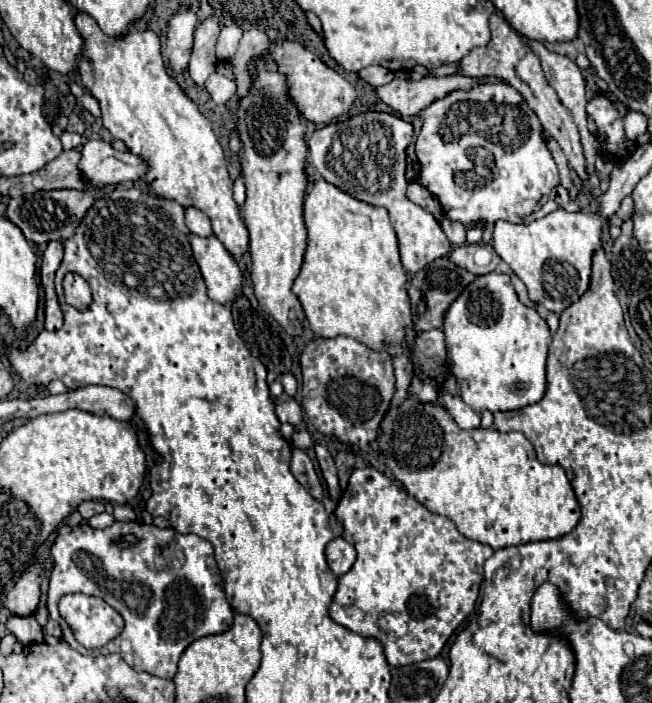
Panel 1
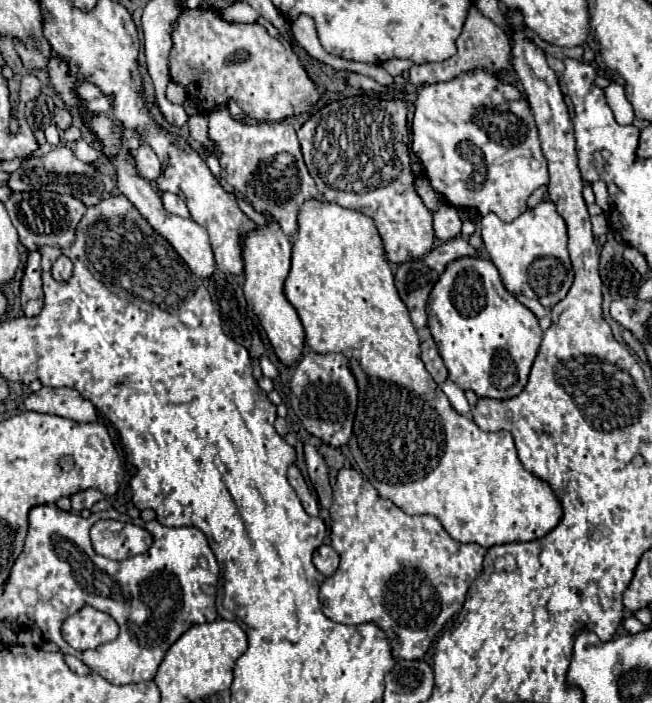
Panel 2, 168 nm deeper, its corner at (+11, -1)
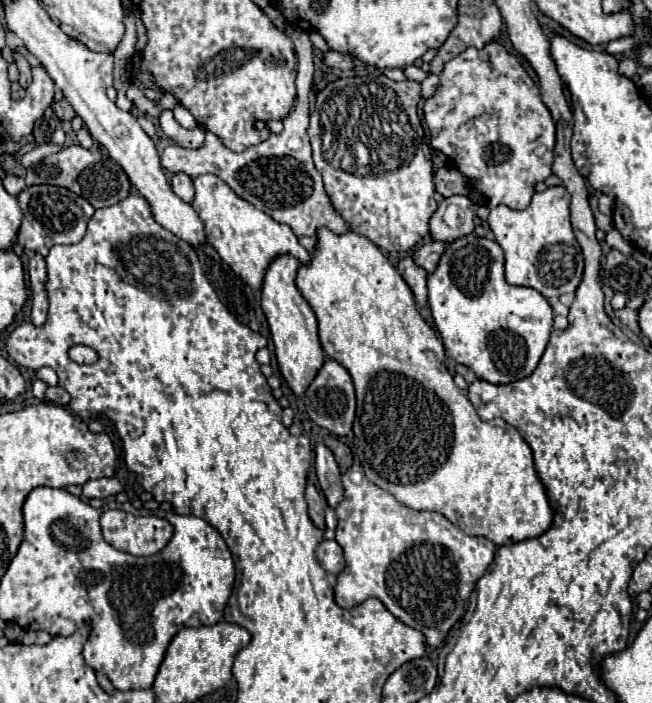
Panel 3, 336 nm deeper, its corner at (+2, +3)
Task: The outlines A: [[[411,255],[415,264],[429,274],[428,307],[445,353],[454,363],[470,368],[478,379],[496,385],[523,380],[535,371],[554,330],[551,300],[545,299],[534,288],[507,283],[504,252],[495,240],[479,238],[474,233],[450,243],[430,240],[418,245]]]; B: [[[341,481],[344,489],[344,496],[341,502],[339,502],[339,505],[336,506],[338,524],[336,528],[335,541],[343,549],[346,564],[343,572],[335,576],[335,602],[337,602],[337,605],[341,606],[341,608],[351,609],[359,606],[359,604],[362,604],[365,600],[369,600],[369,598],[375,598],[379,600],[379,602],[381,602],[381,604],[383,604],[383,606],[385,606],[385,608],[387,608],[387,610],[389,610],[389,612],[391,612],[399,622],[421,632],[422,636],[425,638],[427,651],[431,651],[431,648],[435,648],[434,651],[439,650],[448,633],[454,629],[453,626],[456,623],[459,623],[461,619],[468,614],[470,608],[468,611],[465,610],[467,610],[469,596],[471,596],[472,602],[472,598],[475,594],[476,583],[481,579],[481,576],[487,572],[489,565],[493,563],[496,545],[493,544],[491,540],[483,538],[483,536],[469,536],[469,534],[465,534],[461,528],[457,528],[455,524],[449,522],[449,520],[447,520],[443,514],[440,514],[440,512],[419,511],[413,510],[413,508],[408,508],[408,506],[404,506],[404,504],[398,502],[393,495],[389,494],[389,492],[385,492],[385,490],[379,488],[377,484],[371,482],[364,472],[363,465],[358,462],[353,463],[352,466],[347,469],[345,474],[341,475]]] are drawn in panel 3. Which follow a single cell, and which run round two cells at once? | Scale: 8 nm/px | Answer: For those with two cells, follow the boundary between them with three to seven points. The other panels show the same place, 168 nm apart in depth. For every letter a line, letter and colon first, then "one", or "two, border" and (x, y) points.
A: two, border (449, 243), (444, 249), (435, 269), (429, 274)
B: one

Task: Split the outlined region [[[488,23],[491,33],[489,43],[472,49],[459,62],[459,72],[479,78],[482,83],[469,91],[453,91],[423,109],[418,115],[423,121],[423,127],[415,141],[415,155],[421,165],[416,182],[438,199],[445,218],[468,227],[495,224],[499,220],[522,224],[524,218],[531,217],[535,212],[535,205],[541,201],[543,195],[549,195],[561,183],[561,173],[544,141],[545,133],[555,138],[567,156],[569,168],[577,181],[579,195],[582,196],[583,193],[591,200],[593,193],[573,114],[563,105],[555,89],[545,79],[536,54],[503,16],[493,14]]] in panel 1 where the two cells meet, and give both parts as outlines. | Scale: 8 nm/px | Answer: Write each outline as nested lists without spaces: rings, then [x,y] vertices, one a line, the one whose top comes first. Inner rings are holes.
[[[497,13],[489,17],[488,23],[491,40],[484,47],[472,49],[466,57],[463,57],[459,62],[459,72],[463,75],[479,78],[482,81],[501,80],[514,87],[520,93],[520,96],[525,99],[530,109],[537,115],[544,132],[555,138],[559,146],[561,146],[562,151],[567,156],[569,168],[572,169],[575,181],[577,181],[579,195],[582,196],[583,193],[583,195],[587,195],[588,200],[591,200],[593,189],[589,185],[589,170],[573,114],[563,105],[555,89],[545,79],[541,63],[536,54],[524,42],[524,37],[514,31],[506,19]]]
[[[492,79],[482,81],[481,84],[469,91],[453,91],[449,93],[449,95],[446,95],[446,97],[443,97],[443,99],[438,99],[431,103],[431,105],[423,109],[418,116],[421,117],[423,121],[423,127],[421,127],[421,132],[417,134],[417,141],[415,141],[415,155],[417,156],[417,160],[419,160],[419,165],[421,165],[416,182],[438,199],[445,218],[448,220],[461,223],[468,227],[483,225],[485,223],[495,224],[499,220],[507,221],[508,223],[522,224],[524,218],[531,217],[533,212],[535,212],[535,205],[541,201],[543,195],[549,195],[551,190],[561,183],[561,173],[557,168],[552,153],[549,152],[544,141],[545,132],[537,115],[530,109],[525,99],[520,96],[520,93],[518,93],[514,87],[508,85],[507,82]]]

